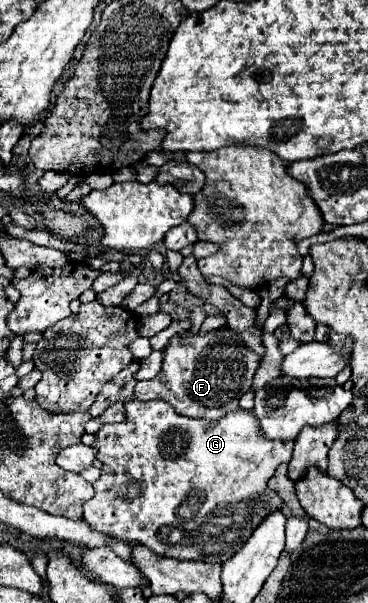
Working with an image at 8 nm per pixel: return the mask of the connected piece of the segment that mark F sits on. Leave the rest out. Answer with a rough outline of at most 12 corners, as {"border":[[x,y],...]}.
{"border":[[230,330],[180,332],[134,398],[220,420],[260,356]]}

